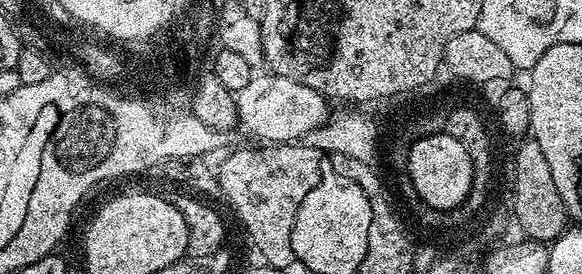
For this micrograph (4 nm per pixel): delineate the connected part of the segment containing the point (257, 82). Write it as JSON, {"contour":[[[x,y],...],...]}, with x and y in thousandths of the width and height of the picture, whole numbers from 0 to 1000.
{"contour":[[[464,259],[433,277],[428,318],[402,343],[409,453],[426,471],[452,522],[507,522],[526,504],[529,485],[552,464],[565,431],[564,358],[538,332],[538,318],[524,318],[524,303],[503,303],[503,288],[490,288]]]}

